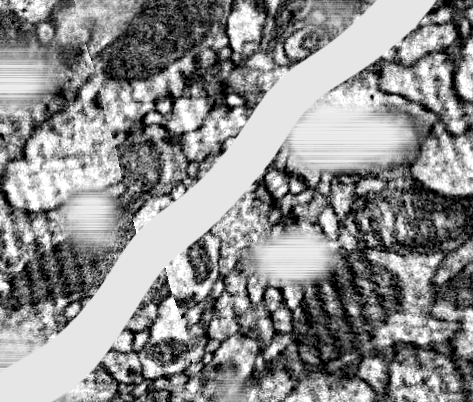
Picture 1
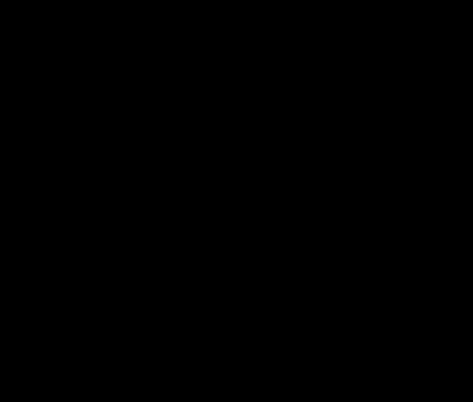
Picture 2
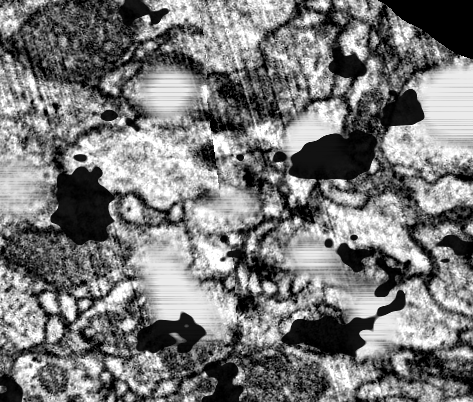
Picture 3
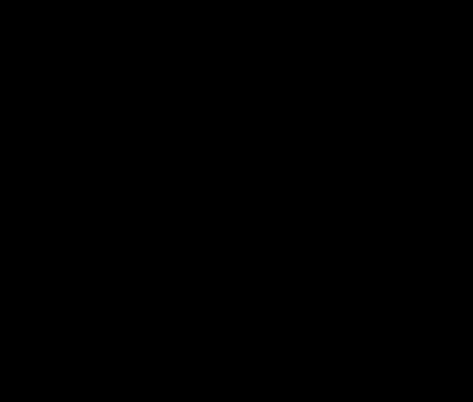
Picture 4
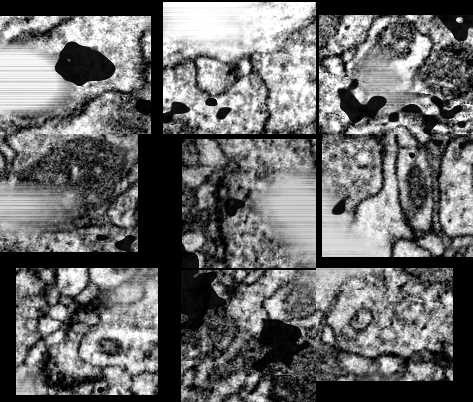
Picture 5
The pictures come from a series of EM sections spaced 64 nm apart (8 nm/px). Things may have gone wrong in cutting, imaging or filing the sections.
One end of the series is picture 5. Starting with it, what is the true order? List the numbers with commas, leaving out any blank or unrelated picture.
5, 3, 1

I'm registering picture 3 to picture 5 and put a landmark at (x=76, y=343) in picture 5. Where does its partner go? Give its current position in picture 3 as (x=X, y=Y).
(x=290, y=235)

